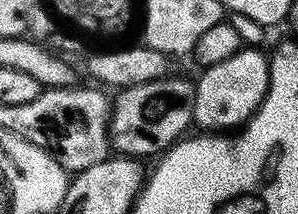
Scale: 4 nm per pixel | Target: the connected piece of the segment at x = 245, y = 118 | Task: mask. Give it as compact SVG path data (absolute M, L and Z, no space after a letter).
M249 46L236 52L227 62L219 62L215 66L204 69L201 78L195 82L193 93L193 124L205 134L229 134L249 123L251 117L257 112L257 107L264 102L269 92L269 62L270 57L265 56L256 47Z

